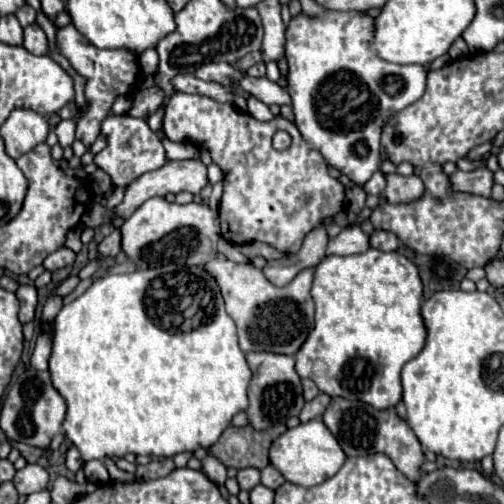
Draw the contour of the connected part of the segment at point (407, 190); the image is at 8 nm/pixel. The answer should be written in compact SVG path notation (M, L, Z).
M385 174L387 188L385 198L391 204L403 204L411 200L419 200L423 196L423 182L417 174L401 176L401 174Z

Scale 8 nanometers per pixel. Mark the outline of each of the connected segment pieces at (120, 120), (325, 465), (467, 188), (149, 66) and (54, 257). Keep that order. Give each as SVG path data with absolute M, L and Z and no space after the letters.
M109 114L101 122L101 134L105 134L107 146L95 156L95 164L97 164L97 168L101 168L103 172L107 172L111 176L111 182L117 188L125 186L125 184L131 184L141 174L157 170L167 162L165 148L163 148L161 140L157 138L157 134L149 128L147 120Z
M311 420L289 428L275 440L275 444L271 444L269 458L271 464L285 476L285 480L299 486L317 486L325 482L345 462L345 454L339 448L339 442L335 440L335 436L331 436L331 432L327 432L327 426L321 420Z
M477 168L473 172L463 172L457 170L455 174L451 174L451 186L457 192L471 192L471 194L479 194L489 198L491 196L491 188L493 188L493 172L489 168Z
M147 50L147 52L143 52L143 54L139 56L139 64L141 64L143 72L155 74L155 70L157 70L157 66L159 66L159 54L157 54L157 50Z
M59 248L57 252L53 252L51 256L47 256L47 260L43 262L45 270L53 272L53 270L59 270L59 268L65 268L65 266L71 266L75 262L75 252L69 250L69 248Z

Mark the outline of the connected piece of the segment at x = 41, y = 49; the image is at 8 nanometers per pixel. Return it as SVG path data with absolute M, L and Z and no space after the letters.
M31 24L25 28L25 42L23 46L31 52L31 54L47 54L49 52L49 42L45 32L41 30L39 24Z

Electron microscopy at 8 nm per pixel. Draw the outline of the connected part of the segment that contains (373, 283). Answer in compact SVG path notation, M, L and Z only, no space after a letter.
M367 248L353 256L325 256L315 270L311 288L315 302L315 328L307 344L297 352L297 372L301 378L311 378L325 394L361 400L373 408L391 408L401 400L401 370L425 346L427 328L421 316L423 282L417 266L397 252L381 252Z

